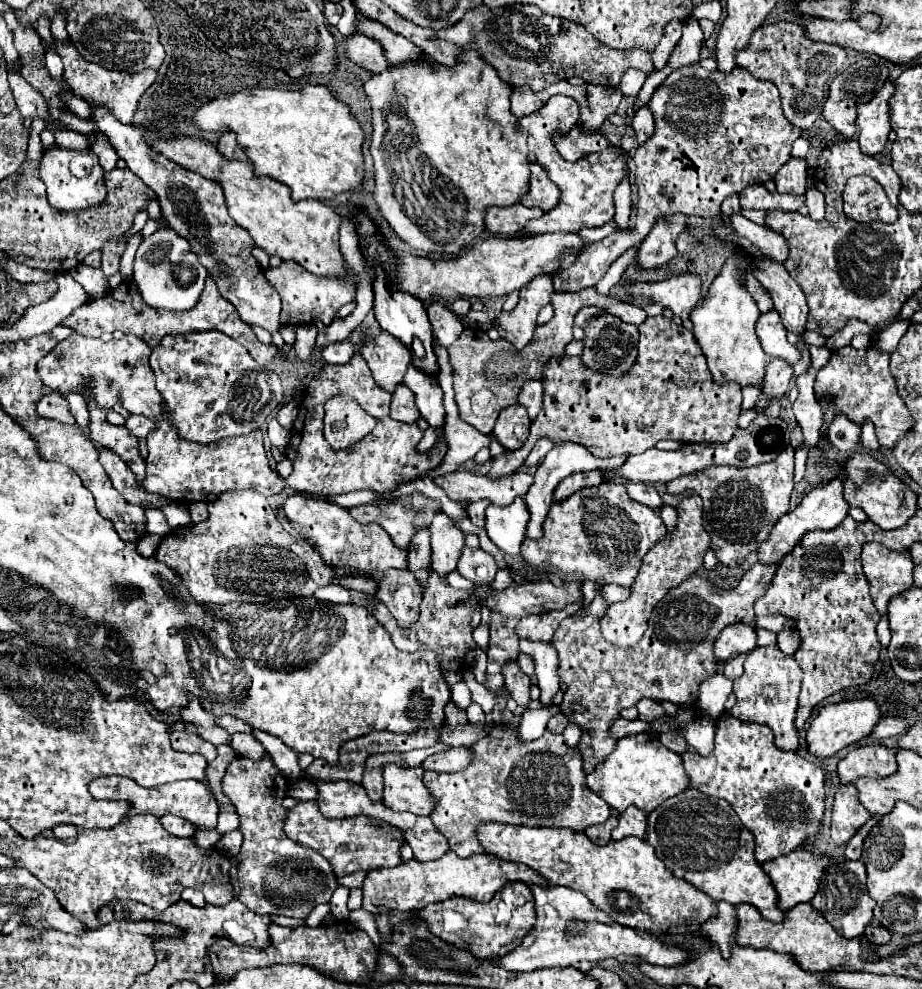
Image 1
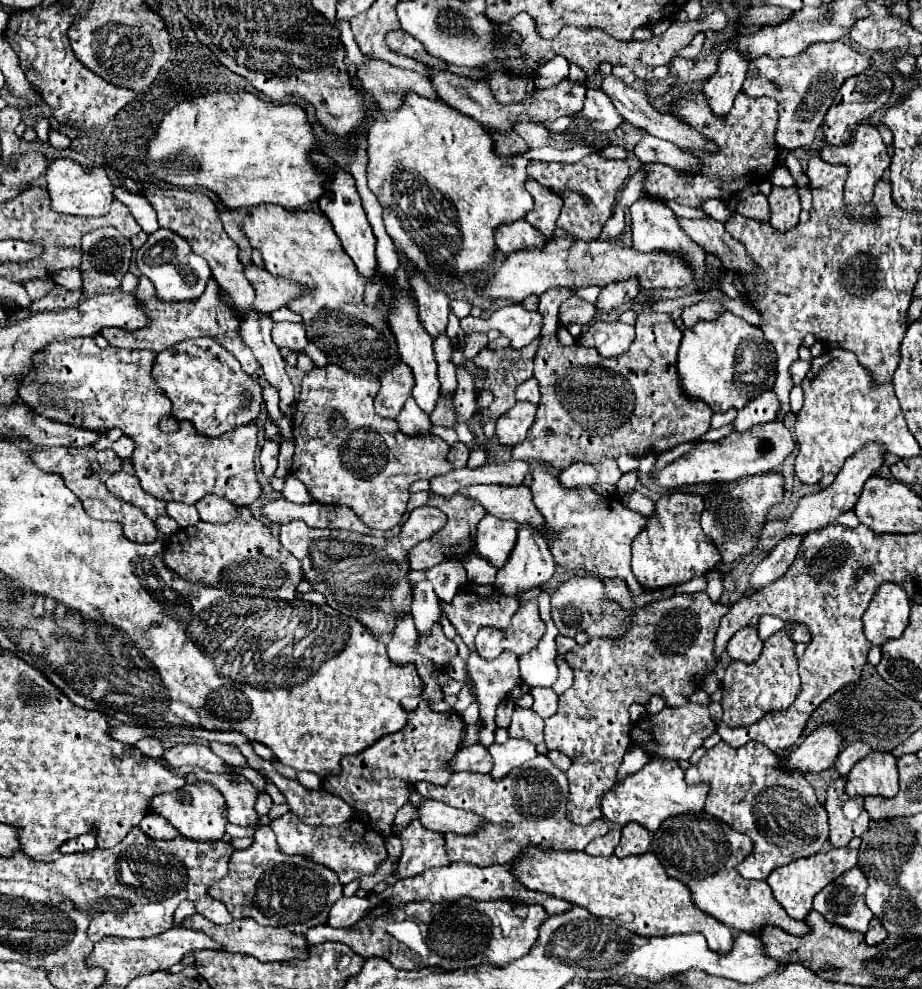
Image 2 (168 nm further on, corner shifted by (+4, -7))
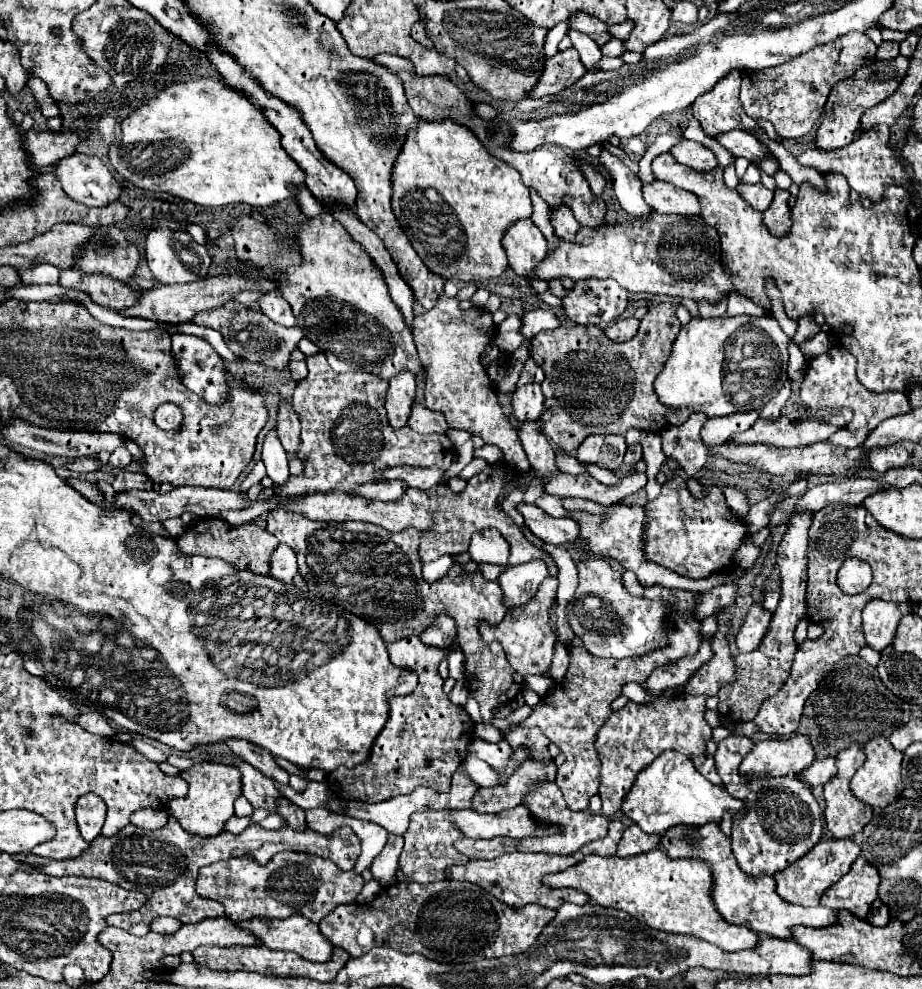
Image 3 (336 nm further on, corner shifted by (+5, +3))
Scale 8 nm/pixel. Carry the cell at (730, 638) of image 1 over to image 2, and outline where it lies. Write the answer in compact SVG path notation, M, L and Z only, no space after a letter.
M745 627L741 631L737 631L729 643L725 653L731 659L739 659L739 661L755 661L761 655L763 643L757 637L757 629L755 627Z

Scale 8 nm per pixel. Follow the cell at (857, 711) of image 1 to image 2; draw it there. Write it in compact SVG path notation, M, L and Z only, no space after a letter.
M825 723L811 731L799 747L795 747L783 763L789 769L801 771L801 773L821 773L829 767L833 767L835 759L841 753L841 747L845 743L845 737L835 729L833 723Z

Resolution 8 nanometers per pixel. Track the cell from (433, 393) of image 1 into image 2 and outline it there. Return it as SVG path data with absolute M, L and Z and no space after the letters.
M399 291L399 311L395 311L395 315L391 315L391 331L397 339L397 347L399 347L399 357L413 369L413 377L415 377L415 387L413 387L413 399L417 401L417 405L431 415L437 407L439 401L439 377L437 377L437 361L433 355L433 339L431 335L423 329L419 317L417 317L417 309L415 305L409 303L409 299Z

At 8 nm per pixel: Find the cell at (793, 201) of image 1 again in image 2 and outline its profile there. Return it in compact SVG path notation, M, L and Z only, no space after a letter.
M761 193L749 195L743 201L739 201L739 205L737 205L737 213L739 215L751 217L751 219L761 219L761 221L767 221L769 219L769 211L771 211L769 209L769 201Z

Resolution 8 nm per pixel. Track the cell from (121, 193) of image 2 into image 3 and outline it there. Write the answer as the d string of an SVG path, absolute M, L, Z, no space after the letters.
M187 223L185 230L201 245L206 245L210 240L207 233L197 224Z

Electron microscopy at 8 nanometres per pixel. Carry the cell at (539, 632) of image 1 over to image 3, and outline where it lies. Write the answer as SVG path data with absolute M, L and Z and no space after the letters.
M546 577L540 583L536 597L530 599L526 605L522 605L522 609L514 609L514 613L506 613L504 621L500 625L496 625L496 629L490 629L490 625L482 625L482 639L486 643L490 643L494 639L500 641L510 665L522 677L544 675L550 669L550 661L554 655L554 643L556 643L556 635L550 627L550 609L556 601L556 589L558 589L558 579Z

